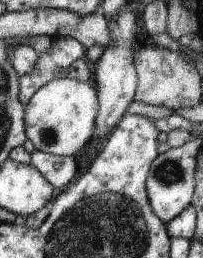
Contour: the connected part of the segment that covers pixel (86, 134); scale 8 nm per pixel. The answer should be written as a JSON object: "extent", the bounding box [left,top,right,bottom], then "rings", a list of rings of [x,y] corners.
{"extent":[24,78,99,156],"rings":[[[57,78],[40,87],[24,108],[26,139],[37,151],[74,156],[91,141],[99,109],[98,91],[92,81]]]}

